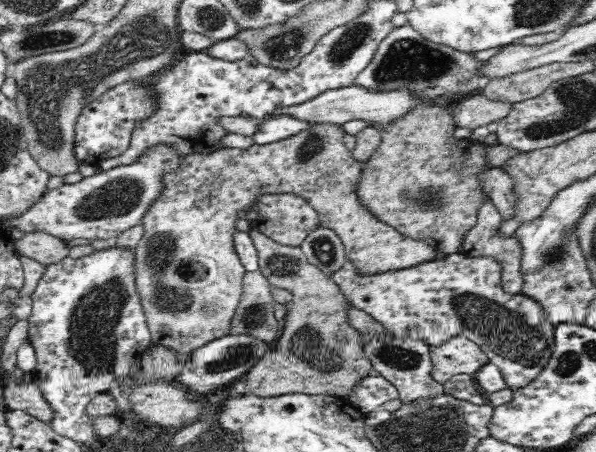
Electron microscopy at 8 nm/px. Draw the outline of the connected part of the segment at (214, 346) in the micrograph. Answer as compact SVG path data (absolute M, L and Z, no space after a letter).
M230 333L225 337L214 339L204 346L195 348L174 381L183 385L189 392L193 391L199 395L213 394L221 387L233 385L235 379L244 377L270 348L269 345L250 335Z

